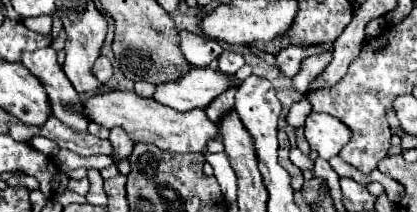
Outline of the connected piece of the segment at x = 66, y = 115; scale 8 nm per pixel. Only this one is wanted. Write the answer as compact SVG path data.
M51 46L35 50L35 52L25 52L23 66L35 78L39 78L39 82L47 90L53 116L59 118L63 124L71 126L71 130L87 132L89 118L83 112L83 102L79 100L79 94L75 92L61 64L57 62L57 52Z

